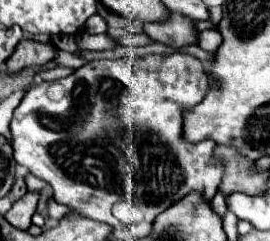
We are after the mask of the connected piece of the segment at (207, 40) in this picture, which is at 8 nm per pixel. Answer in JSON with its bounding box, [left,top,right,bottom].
[199,28,221,52]

